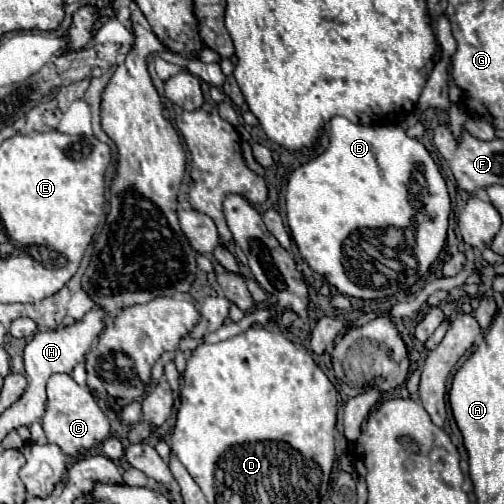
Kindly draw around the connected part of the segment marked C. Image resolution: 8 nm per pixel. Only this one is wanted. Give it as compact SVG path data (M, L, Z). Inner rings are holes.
M65 373L53 375L47 383L47 409L41 419L41 425L45 429L49 443L57 445L61 449L61 453L71 455L71 457L77 457L77 453L81 455L81 453L89 451L91 447L99 445L109 435L109 419L99 409L91 391L87 387L77 385Z

